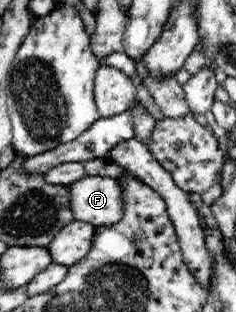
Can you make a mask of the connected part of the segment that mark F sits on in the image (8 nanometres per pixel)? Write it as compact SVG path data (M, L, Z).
M86 176L68 186L71 194L69 207L75 220L87 222L96 228L117 224L124 216L123 192L121 184L115 178L107 176Z

